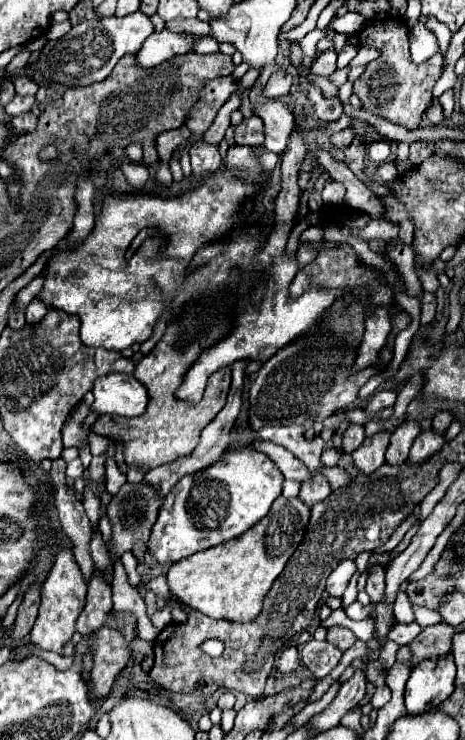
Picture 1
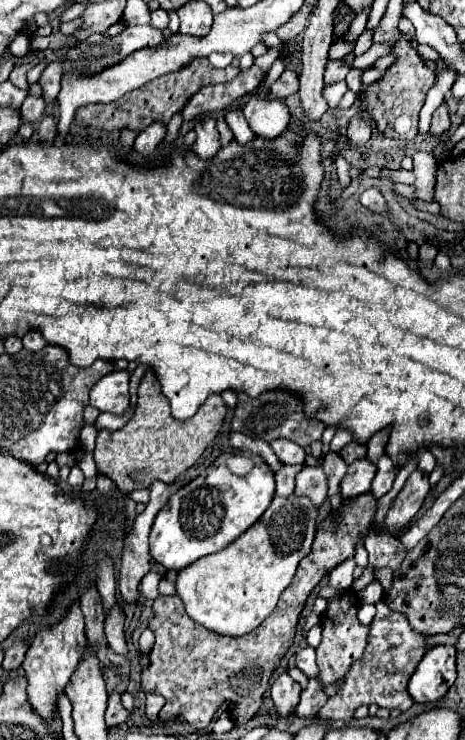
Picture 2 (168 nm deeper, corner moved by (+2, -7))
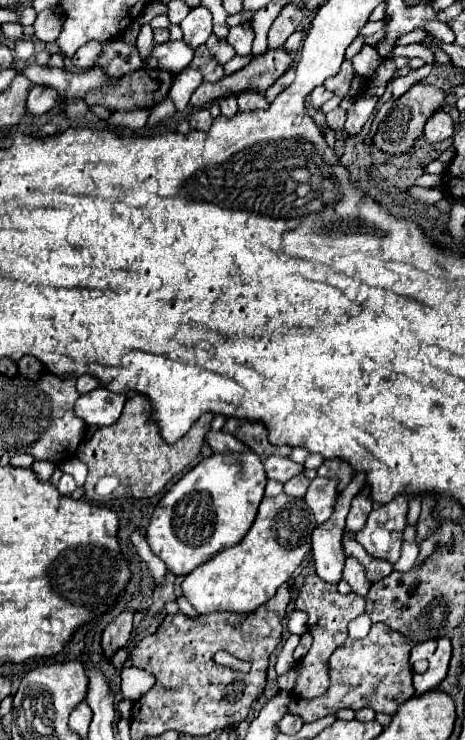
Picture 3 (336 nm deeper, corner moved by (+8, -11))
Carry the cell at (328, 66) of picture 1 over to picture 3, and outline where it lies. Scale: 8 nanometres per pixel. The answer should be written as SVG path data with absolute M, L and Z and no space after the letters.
M343 61L341 71L333 79L325 81L325 89L329 89L335 95L347 97L347 93L351 89L351 83L353 83L353 77L355 77L355 69L353 69L351 61Z

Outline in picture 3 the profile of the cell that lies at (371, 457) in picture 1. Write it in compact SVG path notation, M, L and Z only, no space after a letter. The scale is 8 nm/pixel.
M315 477L311 481L311 485L305 493L305 503L311 507L317 523L325 523L331 517L333 503L337 499L335 487L337 487L337 483L333 483L333 479Z

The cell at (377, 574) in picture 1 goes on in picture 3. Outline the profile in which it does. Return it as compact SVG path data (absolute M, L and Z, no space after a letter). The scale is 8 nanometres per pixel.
M375 623L367 637L363 639L347 639L341 647L333 651L329 657L329 679L331 685L325 695L311 701L291 701L289 713L303 719L303 723L317 721L325 715L333 715L339 709L363 709L371 707L373 711L383 711L393 715L401 703L415 695L415 687L411 683L413 669L409 663L411 643L397 631L385 627L383 623Z

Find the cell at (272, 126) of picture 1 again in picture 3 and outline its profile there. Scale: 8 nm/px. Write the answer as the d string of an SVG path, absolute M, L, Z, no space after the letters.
M243 91L237 95L237 101L239 101L241 111L255 111L255 109L267 109L269 107L265 95L259 91Z

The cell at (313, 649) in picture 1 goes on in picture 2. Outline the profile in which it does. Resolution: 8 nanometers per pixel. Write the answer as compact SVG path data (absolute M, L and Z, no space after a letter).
M315 675L307 689L301 693L301 701L297 705L297 715L299 717L315 717L315 713L323 707L323 703L327 703L327 695L323 691L323 685L319 681L319 675Z

